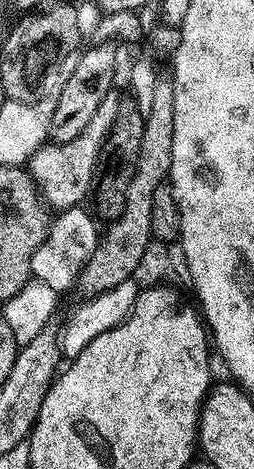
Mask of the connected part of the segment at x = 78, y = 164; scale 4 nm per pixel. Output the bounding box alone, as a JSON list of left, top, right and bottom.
[30,90,122,212]

